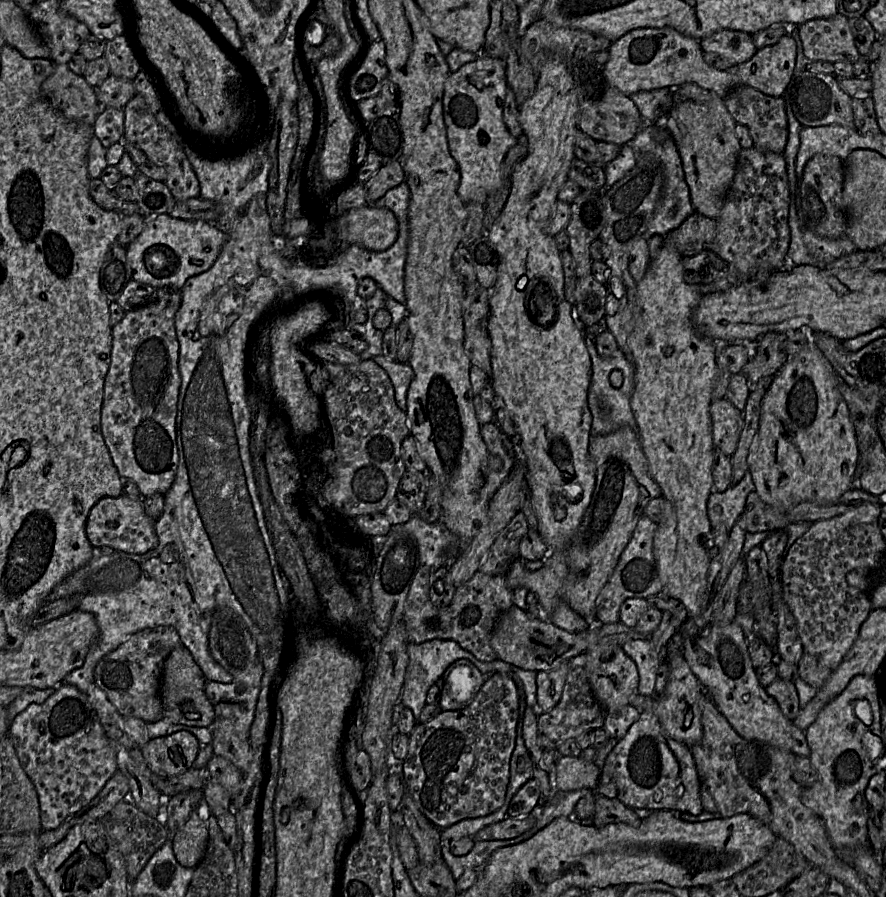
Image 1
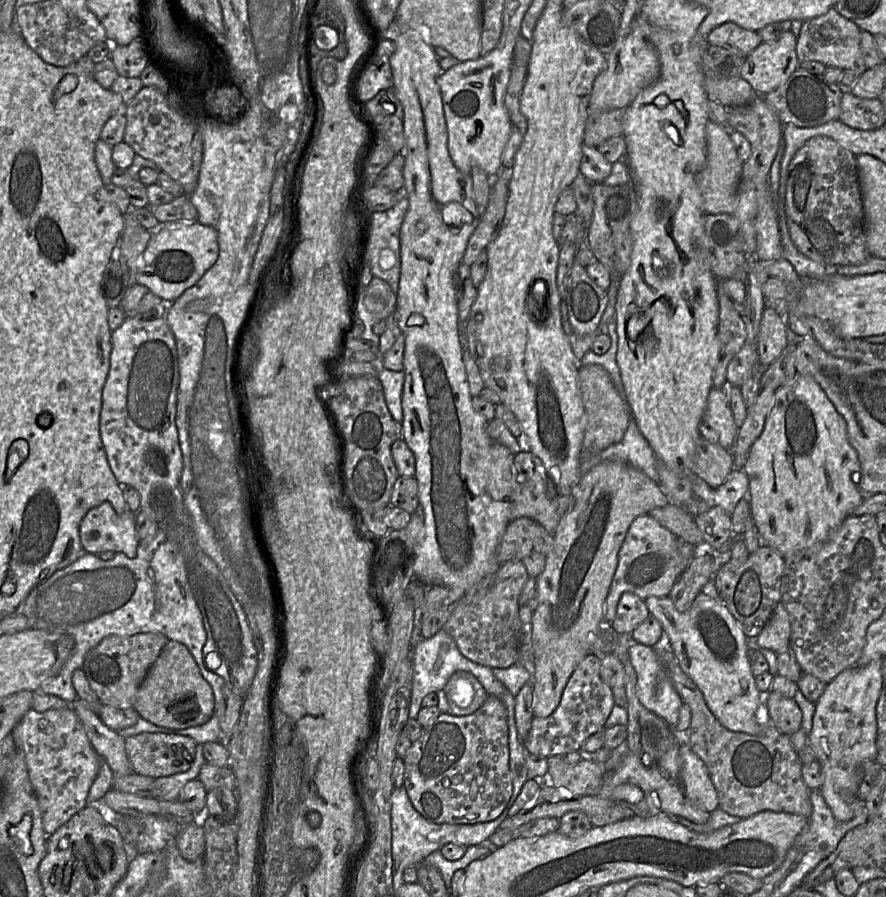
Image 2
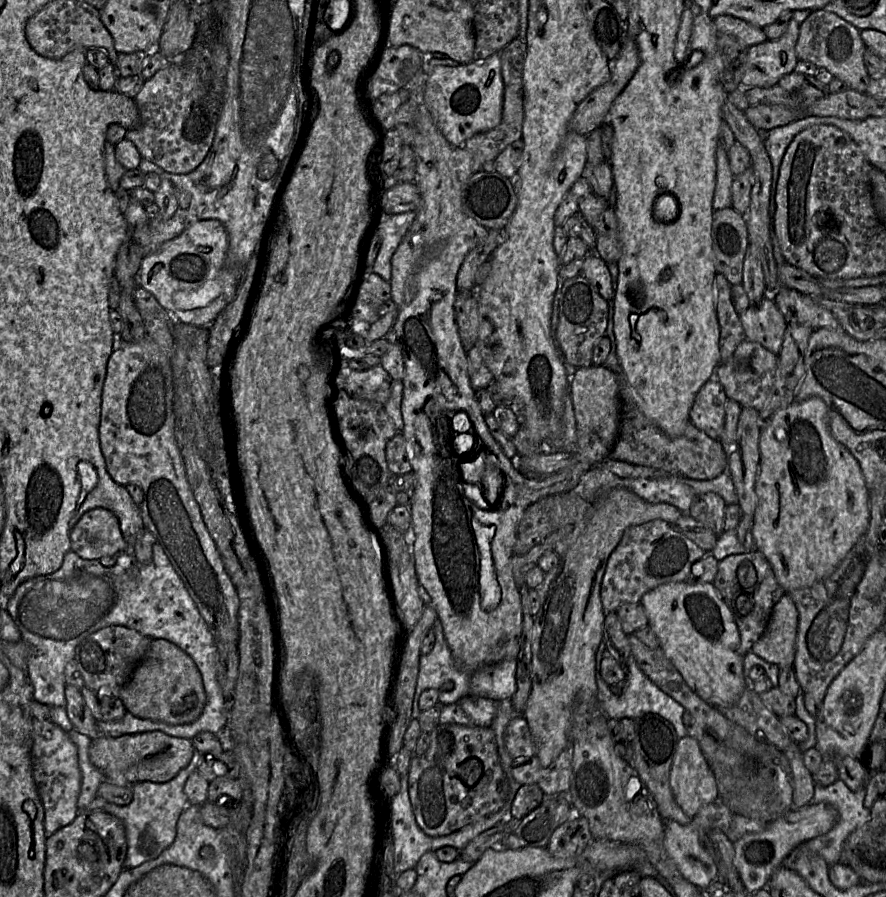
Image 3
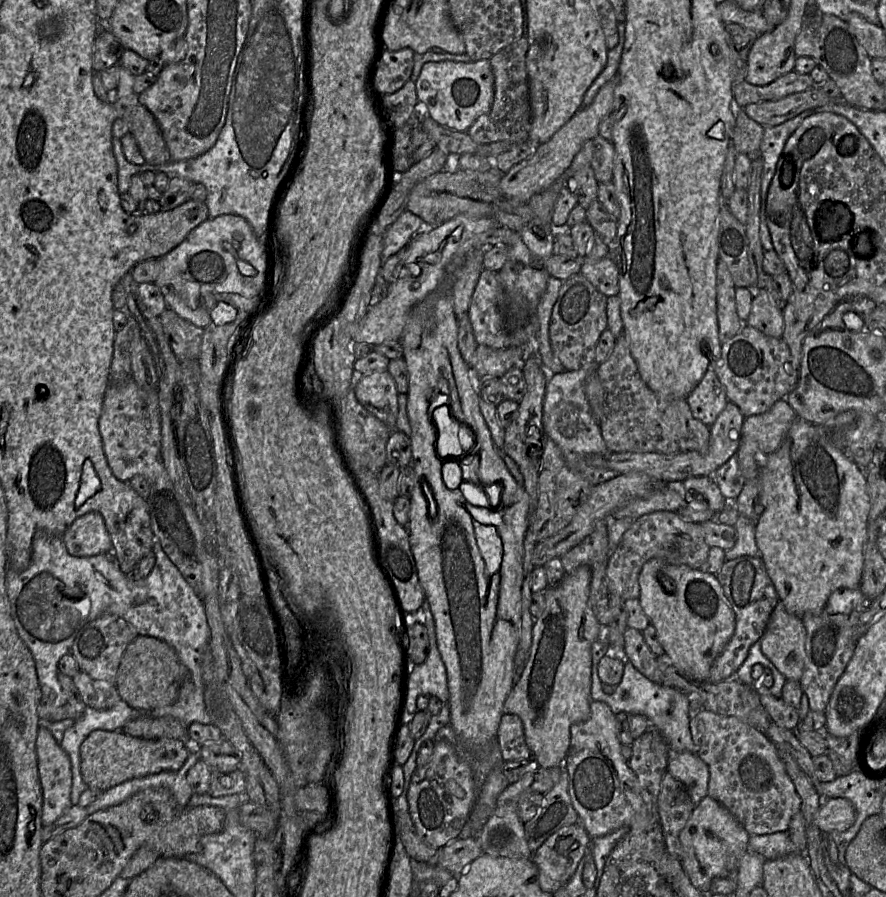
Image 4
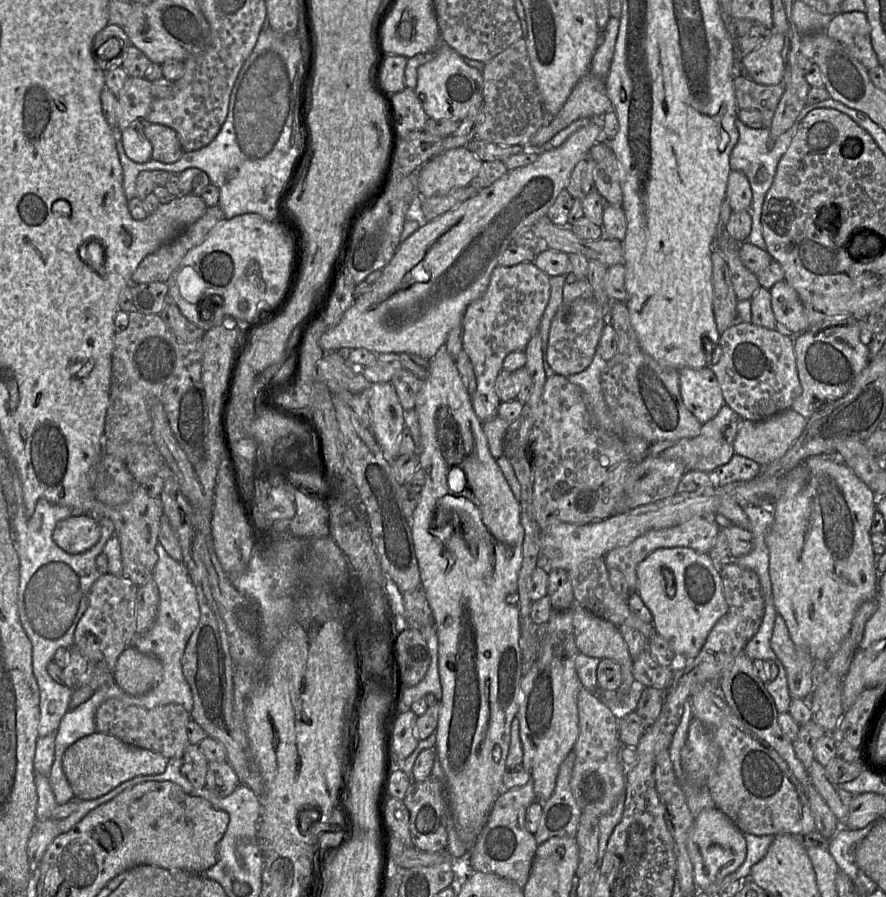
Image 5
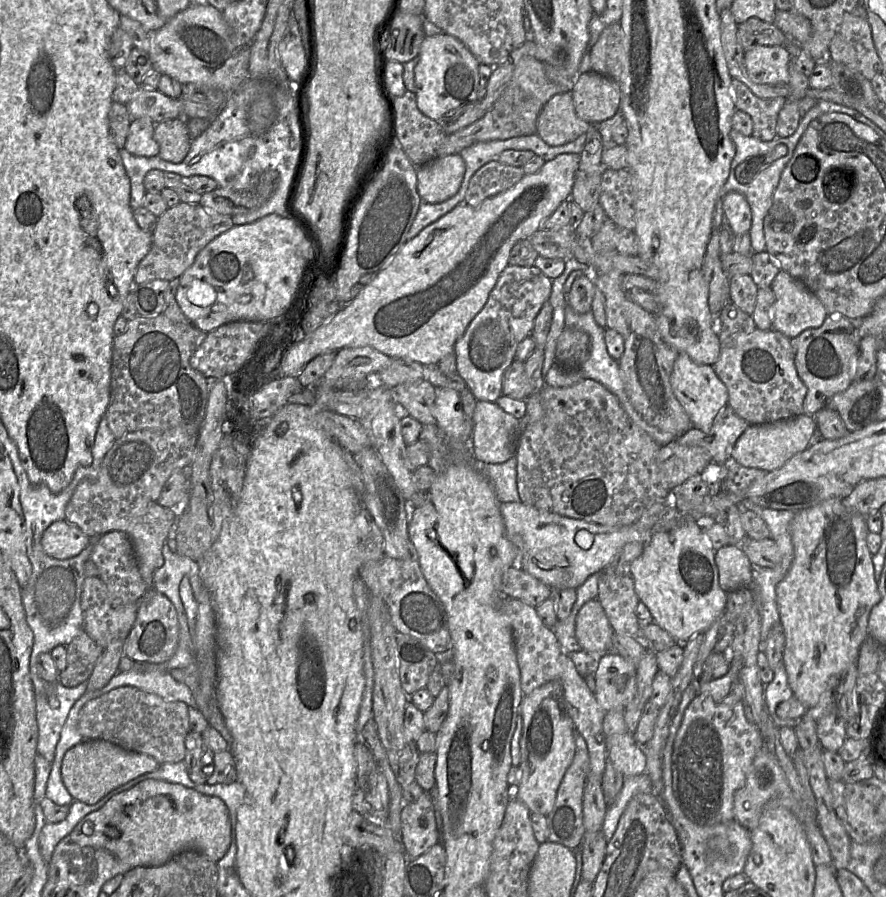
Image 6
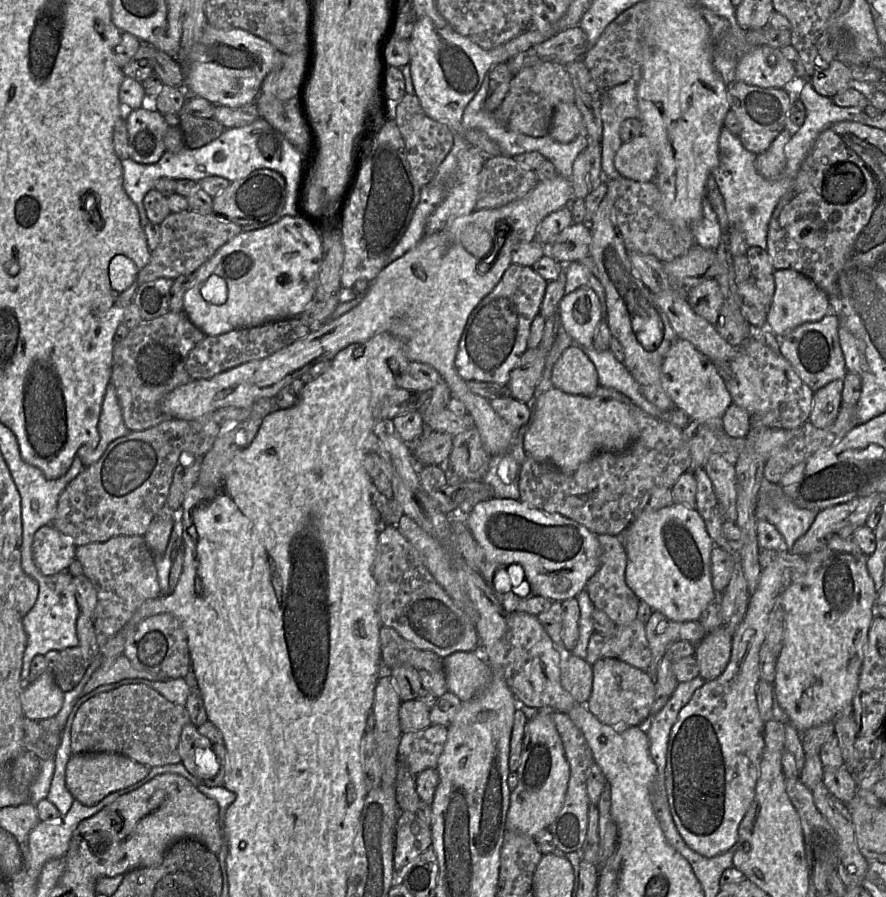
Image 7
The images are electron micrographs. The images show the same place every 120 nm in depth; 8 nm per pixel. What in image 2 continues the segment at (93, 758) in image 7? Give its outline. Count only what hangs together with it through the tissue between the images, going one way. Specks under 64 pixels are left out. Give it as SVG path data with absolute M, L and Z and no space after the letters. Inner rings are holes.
M141 733L125 738L125 750L133 773L154 779L188 771L196 755L196 741L184 735Z

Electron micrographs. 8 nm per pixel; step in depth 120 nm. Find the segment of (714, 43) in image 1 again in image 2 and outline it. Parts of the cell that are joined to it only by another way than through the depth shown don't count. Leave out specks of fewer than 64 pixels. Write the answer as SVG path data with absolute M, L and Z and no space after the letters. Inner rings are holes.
M733 22L717 26L708 36L709 45L726 48L742 57L747 57L761 43L758 32L744 29Z

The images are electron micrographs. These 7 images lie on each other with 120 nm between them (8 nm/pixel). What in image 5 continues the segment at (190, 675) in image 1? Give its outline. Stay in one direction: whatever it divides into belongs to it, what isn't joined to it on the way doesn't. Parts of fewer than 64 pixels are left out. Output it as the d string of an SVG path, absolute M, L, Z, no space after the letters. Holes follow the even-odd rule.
M133 645L121 653L113 671L116 684L132 696L150 692L158 685L162 675L160 660L139 652Z

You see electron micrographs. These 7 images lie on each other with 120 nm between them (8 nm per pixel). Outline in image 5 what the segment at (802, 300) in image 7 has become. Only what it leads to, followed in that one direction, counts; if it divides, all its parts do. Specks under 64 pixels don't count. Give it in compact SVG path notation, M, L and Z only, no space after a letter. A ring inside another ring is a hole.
M782 280L769 291L777 329L786 330L792 337L807 331L810 324L795 289L786 280Z

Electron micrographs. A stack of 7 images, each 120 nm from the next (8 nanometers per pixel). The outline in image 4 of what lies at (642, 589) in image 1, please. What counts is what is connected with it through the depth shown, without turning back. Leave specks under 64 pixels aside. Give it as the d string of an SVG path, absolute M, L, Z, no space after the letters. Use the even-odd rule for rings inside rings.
M658 511L632 522L629 529L624 533L619 545L610 552L608 566L606 570L607 586L609 594L614 594L624 601L639 599L640 586L639 574L643 565L652 558L662 558L667 563L673 565L686 565L694 569L699 567L707 560L710 547L706 544L701 523L691 523L683 521L676 512Z

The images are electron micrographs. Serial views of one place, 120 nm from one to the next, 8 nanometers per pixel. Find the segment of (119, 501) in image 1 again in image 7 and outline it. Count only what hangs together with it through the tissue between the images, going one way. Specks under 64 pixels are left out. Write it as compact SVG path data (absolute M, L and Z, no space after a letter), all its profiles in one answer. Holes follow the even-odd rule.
M47 524L34 534L33 560L43 575L57 574L67 570L76 560L76 548L71 538L58 531L53 525Z

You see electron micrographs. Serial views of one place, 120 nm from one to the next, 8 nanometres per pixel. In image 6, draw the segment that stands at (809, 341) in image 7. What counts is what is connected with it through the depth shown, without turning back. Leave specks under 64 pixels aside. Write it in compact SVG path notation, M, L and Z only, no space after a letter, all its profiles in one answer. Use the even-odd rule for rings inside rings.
M840 313L827 315L820 327L806 329L790 340L798 376L807 388L804 414L813 417L830 398L845 391L854 381L860 340L858 321L843 317Z

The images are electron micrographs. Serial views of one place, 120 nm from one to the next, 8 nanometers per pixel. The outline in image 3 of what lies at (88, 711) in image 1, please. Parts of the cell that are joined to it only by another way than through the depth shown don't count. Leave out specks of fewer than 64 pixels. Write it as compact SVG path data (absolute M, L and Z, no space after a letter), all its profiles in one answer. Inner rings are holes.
M34 719L32 737L33 777L44 807L45 832L47 835L51 835L71 824L80 812L77 801L81 790L82 777L78 763L78 750L68 732L51 720Z

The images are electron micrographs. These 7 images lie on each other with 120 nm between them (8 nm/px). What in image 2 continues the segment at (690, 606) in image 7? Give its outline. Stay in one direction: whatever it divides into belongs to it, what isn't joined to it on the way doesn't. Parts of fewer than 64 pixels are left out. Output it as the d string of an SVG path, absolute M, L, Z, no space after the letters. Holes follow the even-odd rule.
M700 592L691 607L680 612L669 598L651 596L646 598L645 604L650 612L662 625L664 639L675 655L681 669L698 686L704 695L706 704L718 721L727 729L750 735L761 734L762 726L769 725L770 717L766 703L756 686L748 658L751 641L743 633L737 620L730 613L725 603L718 596L710 596Z

